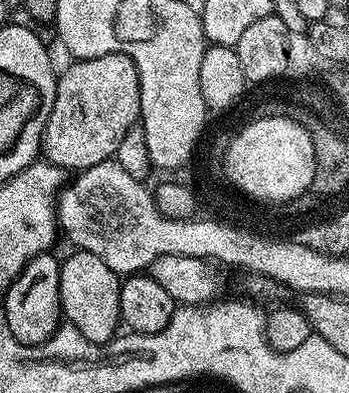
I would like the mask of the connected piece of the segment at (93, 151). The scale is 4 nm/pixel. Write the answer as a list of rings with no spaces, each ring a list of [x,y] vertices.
[[[102,54],[98,58],[76,60],[65,72],[59,73],[54,94],[54,106],[50,118],[46,118],[46,130],[42,141],[43,159],[65,170],[83,170],[98,166],[98,162],[113,159],[126,134],[137,127],[140,118],[140,87],[138,70],[126,54]]]

